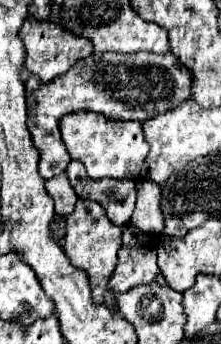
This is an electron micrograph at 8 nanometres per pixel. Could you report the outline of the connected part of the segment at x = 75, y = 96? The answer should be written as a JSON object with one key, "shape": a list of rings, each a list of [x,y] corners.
{"shape":[[[94,53],[86,59],[76,61],[68,73],[58,75],[50,83],[42,83],[38,77],[26,81],[26,103],[28,103],[28,129],[34,145],[40,151],[40,175],[50,179],[66,171],[70,155],[64,149],[58,121],[66,113],[94,111],[116,121],[146,121],[160,113],[178,107],[190,97],[192,79],[186,67],[172,55],[156,53]]]}

